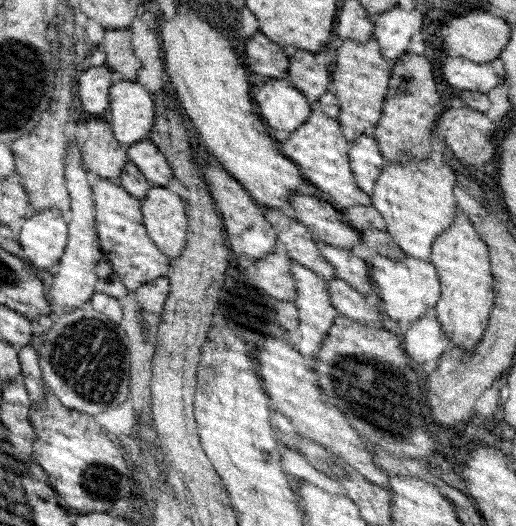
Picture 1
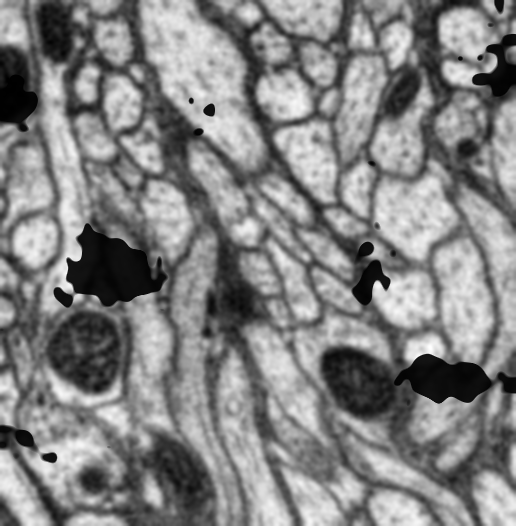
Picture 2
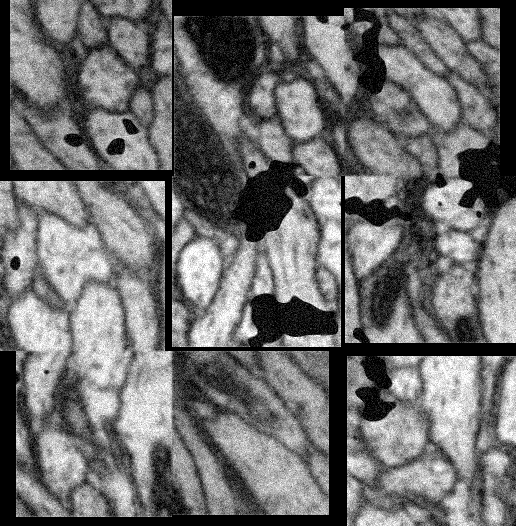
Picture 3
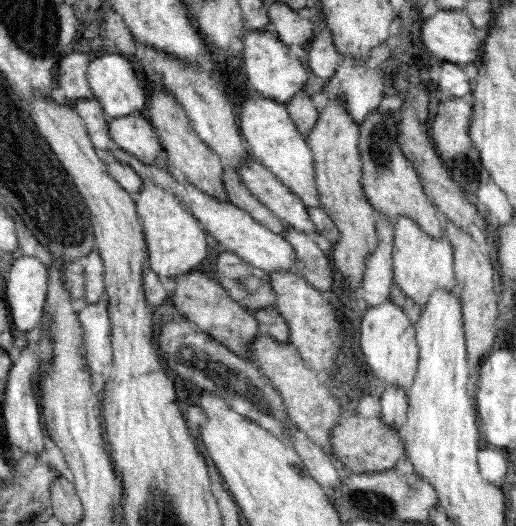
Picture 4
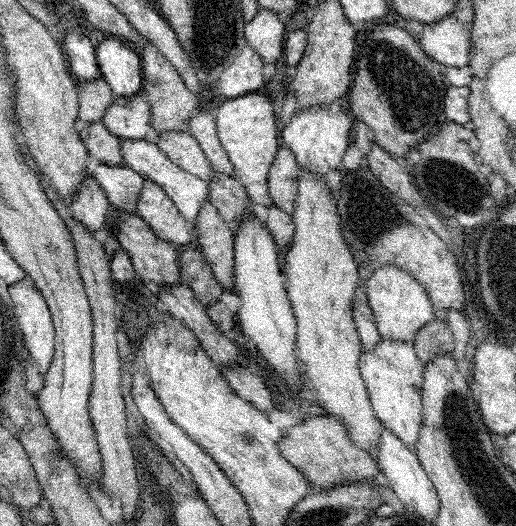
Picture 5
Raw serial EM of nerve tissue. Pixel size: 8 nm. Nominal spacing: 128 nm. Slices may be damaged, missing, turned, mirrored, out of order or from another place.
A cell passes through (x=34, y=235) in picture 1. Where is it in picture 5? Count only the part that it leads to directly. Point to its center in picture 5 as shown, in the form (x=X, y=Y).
(x=32, y=310)

